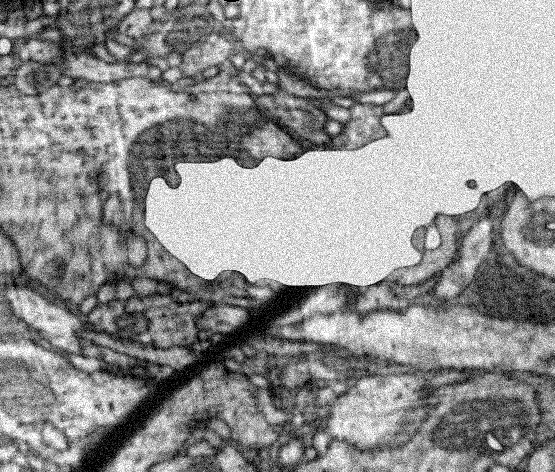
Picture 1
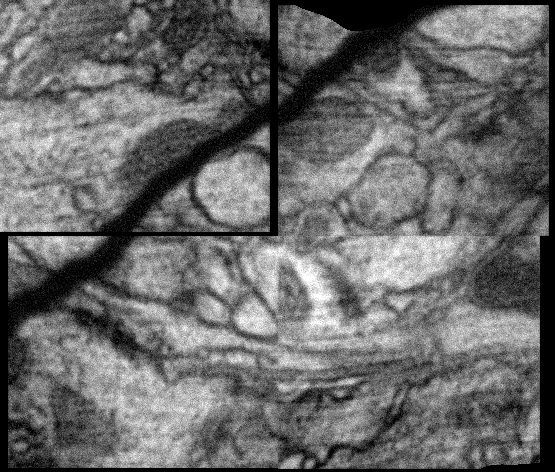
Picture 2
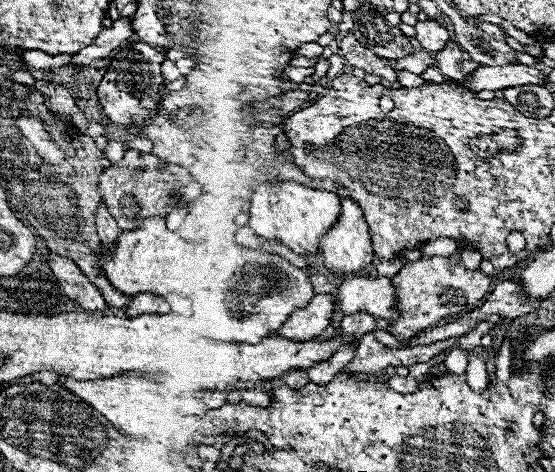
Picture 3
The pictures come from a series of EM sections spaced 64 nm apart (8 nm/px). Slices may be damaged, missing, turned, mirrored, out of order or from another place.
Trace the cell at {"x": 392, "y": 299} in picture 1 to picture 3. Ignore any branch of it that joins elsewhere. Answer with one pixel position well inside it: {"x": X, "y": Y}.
{"x": 151, "y": 304}

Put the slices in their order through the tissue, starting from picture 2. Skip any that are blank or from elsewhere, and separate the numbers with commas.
2, 1, 3

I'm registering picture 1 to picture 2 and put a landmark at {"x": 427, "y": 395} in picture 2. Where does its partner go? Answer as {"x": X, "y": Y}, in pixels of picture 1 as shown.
{"x": 430, "y": 405}

